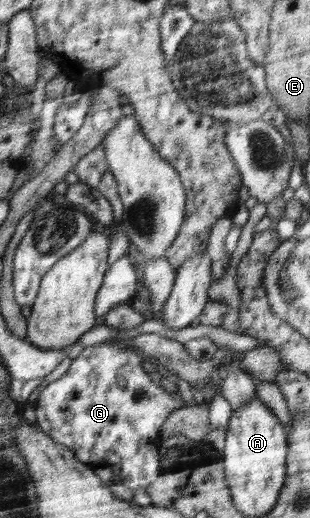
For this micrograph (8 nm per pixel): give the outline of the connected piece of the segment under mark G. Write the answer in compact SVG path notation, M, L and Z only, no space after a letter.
M100 343L88 346L71 362L66 374L39 393L34 405L36 424L44 433L71 449L83 464L94 468L121 464L125 483L133 492L145 490L161 475L161 426L173 410L185 407L183 399L179 402L172 394L155 386L143 369L145 358L143 352L123 345Z

